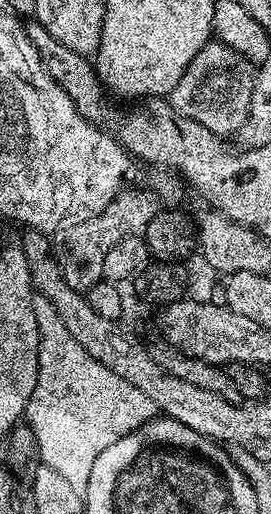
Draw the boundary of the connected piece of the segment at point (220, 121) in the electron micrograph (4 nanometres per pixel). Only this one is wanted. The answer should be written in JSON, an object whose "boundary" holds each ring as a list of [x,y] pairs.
{"boundary":[[[213,39],[191,59],[187,71],[183,71],[183,79],[175,83],[173,92],[167,100],[179,115],[187,119],[195,119],[207,131],[218,135],[236,134],[249,114],[251,95],[253,94],[253,75],[255,69],[244,57]]]}

